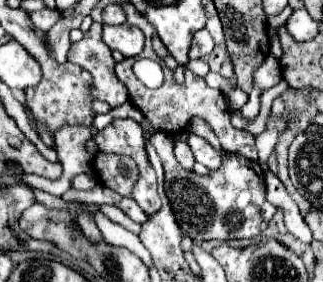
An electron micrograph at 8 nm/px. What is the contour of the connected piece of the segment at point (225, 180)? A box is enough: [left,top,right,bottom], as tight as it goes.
[151,134,267,242]

